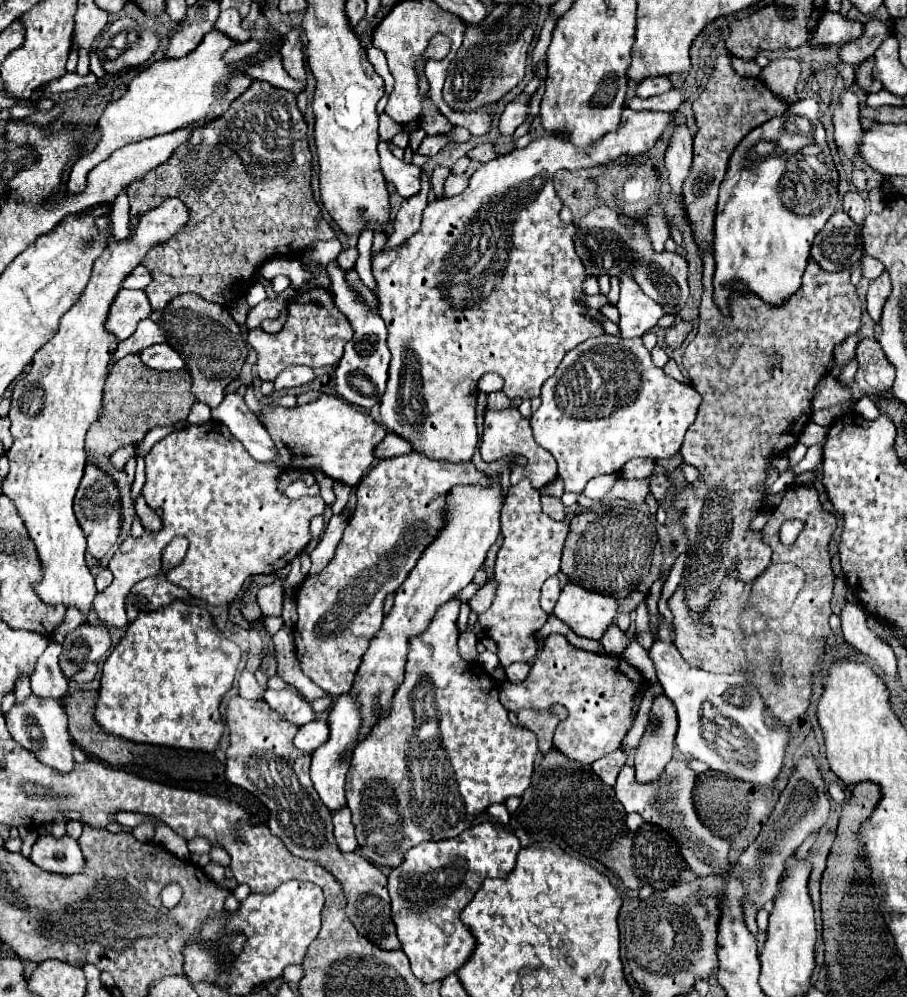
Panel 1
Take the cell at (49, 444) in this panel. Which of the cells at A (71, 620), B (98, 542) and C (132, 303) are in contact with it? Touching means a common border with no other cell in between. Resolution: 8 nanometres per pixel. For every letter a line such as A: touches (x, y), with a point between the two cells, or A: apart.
A: touches (76, 609)
B: touches (73, 508)
C: touches (108, 317)

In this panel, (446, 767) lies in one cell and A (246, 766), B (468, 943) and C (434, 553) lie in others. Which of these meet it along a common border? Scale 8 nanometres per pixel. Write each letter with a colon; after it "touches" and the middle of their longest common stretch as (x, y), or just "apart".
A: touches (366, 858)
B: touches (430, 840)
C: touches (407, 649)

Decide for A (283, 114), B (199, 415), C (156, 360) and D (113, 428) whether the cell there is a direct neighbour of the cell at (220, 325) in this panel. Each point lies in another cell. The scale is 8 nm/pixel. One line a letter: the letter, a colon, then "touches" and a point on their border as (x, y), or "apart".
A: touches (193, 293)
B: touches (204, 402)
C: touches (179, 353)
D: touches (191, 384)

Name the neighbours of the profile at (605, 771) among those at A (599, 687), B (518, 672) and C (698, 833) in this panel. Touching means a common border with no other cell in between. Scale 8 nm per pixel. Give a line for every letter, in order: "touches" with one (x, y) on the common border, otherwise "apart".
A: touches (604, 755)
B: apart
C: touches (618, 773)

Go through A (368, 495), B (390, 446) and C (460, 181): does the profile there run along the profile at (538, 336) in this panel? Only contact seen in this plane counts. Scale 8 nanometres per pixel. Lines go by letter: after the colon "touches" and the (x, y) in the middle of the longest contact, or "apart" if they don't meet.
A: touches (439, 460)
B: touches (401, 438)
C: touches (458, 194)

